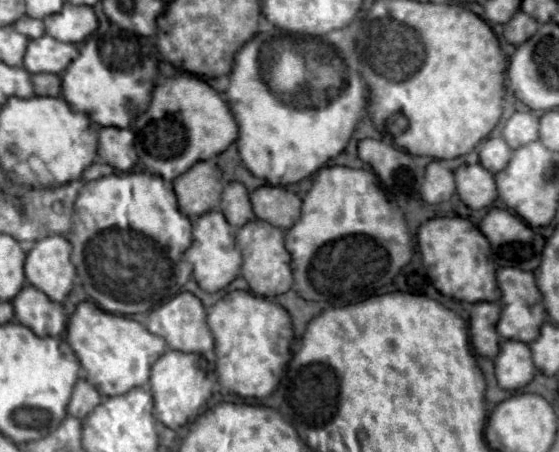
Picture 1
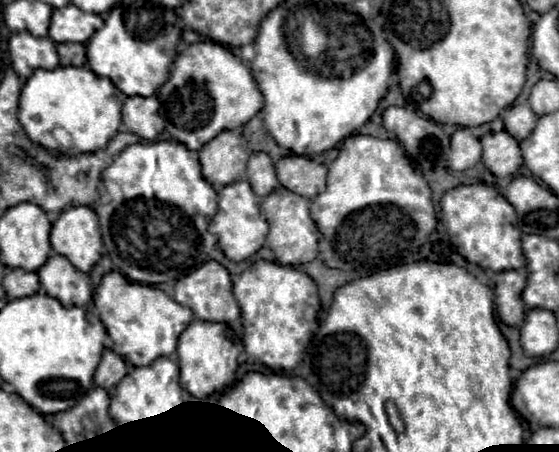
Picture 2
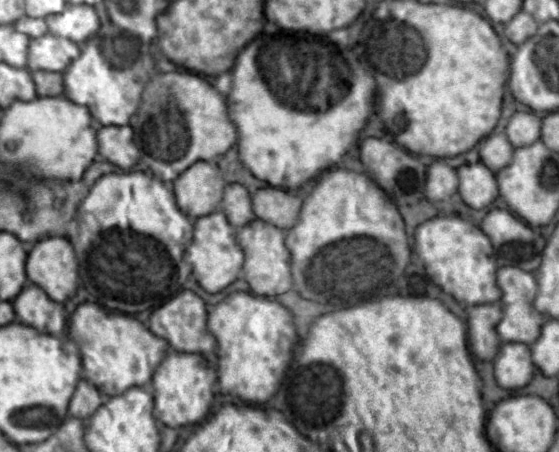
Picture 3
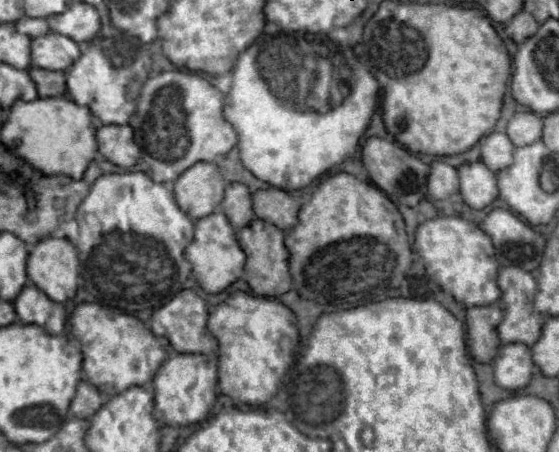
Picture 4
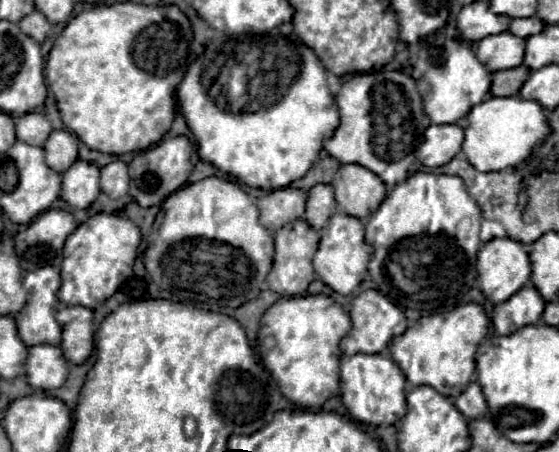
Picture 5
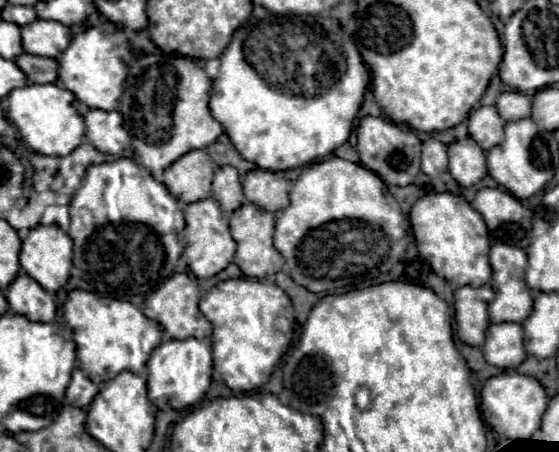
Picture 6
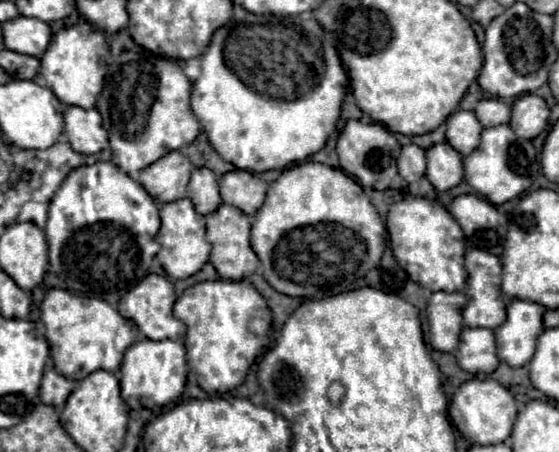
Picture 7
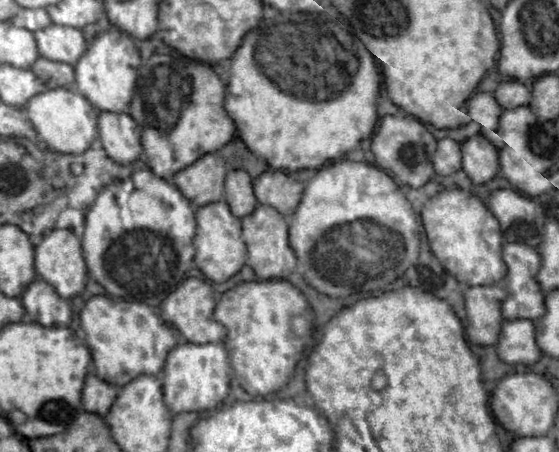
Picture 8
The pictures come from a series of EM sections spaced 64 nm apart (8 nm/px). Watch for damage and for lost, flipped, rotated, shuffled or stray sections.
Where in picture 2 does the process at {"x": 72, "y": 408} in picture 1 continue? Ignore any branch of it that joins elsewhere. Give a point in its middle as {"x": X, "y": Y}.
{"x": 113, "y": 369}

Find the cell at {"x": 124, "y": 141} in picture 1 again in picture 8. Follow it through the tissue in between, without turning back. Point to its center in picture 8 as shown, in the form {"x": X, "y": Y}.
{"x": 121, "y": 138}

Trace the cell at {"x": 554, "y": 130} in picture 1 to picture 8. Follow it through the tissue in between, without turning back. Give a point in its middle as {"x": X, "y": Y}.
{"x": 551, "y": 95}

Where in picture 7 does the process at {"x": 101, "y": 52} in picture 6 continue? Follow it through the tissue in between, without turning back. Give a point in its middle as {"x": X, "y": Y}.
{"x": 74, "y": 71}

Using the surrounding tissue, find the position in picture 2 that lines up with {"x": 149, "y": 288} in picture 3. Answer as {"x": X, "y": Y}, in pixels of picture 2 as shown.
{"x": 174, "y": 258}

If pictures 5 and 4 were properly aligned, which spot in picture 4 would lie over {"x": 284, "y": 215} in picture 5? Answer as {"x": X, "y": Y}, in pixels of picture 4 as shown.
{"x": 274, "y": 215}

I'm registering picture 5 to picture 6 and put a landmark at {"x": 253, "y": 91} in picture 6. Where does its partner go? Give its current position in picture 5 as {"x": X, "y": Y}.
{"x": 292, "y": 108}

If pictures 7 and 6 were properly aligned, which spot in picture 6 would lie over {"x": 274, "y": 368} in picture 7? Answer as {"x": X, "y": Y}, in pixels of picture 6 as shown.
{"x": 302, "y": 366}

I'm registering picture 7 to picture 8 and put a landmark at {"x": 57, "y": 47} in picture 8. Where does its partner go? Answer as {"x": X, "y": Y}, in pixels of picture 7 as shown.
{"x": 27, "y": 40}

